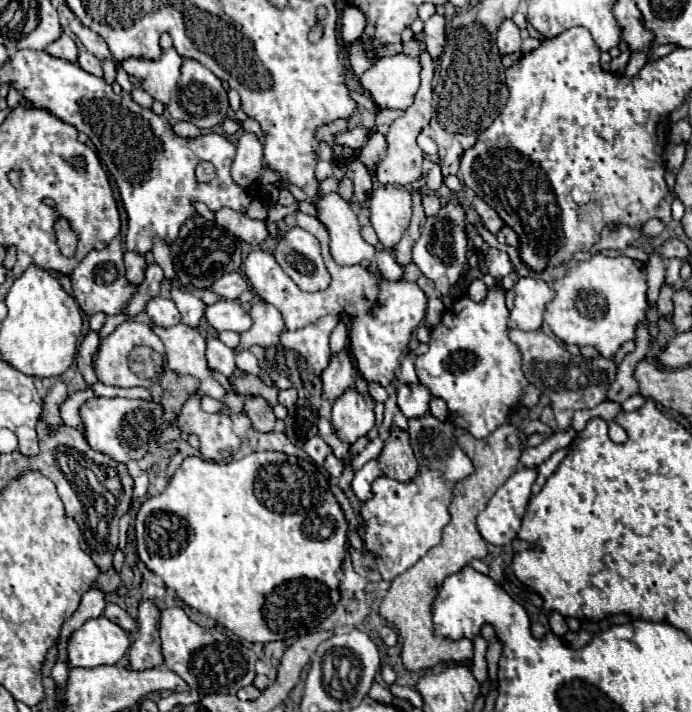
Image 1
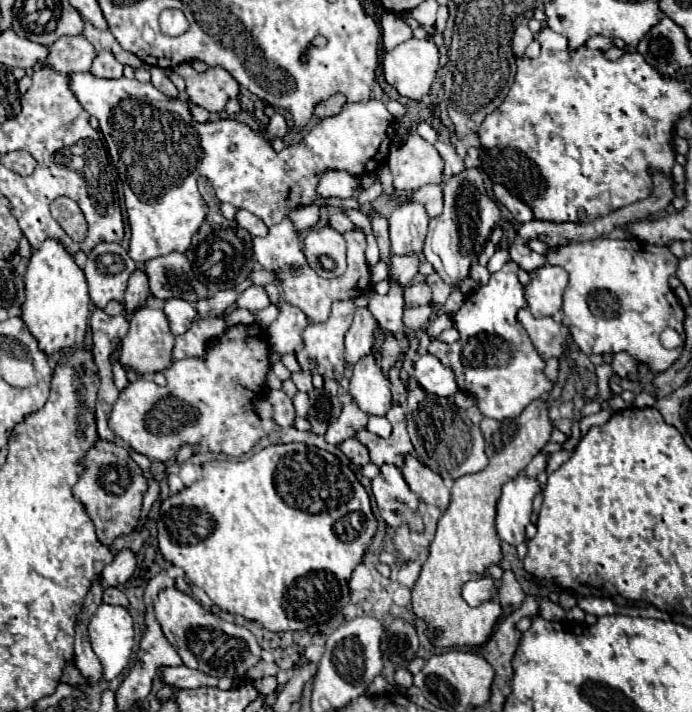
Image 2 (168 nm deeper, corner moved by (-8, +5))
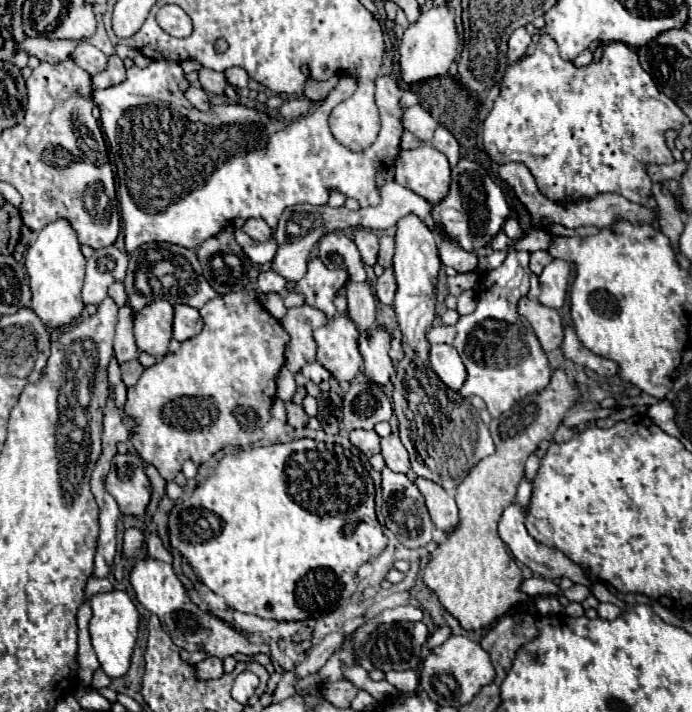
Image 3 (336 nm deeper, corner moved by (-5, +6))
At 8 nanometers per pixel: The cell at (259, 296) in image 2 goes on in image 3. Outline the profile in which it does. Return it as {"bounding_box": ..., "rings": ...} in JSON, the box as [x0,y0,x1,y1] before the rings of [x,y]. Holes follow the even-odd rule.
{"bounding_box":[258,269,288,293],"rings":[[[272,269],[270,271],[262,271],[258,275],[258,291],[260,293],[270,293],[270,291],[280,293],[282,289],[286,289],[286,285],[288,285],[288,281],[280,273],[276,273]]]}

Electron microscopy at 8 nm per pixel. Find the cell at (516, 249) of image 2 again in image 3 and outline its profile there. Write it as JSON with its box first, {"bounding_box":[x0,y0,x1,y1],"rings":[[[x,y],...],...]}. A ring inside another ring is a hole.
{"bounding_box":[530,251,552,275],"rings":[[[534,251],[530,257],[530,271],[534,275],[540,275],[542,269],[552,261],[552,257],[548,255],[548,251]]]}

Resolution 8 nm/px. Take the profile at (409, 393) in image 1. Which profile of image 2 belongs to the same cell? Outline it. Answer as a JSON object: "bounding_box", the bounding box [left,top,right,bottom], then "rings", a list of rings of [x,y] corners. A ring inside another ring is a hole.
{"bounding_box":[411,354,459,398],"rings":[[[425,354],[425,356],[419,356],[415,366],[413,366],[413,376],[411,380],[423,388],[425,392],[429,394],[435,394],[435,396],[441,396],[441,398],[447,398],[447,396],[453,396],[459,388],[455,386],[455,378],[451,374],[451,370],[447,370],[435,356],[431,354]]]}

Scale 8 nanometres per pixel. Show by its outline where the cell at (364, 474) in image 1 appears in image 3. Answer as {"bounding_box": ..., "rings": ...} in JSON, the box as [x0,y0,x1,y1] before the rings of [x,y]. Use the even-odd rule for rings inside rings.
{"bounding_box":[382,467,432,549],"rings":[[[388,467],[382,469],[382,513],[386,517],[386,527],[396,533],[400,543],[408,549],[426,547],[432,541],[432,521],[428,509],[424,505],[424,497],[420,489],[408,475],[392,473]]]}

